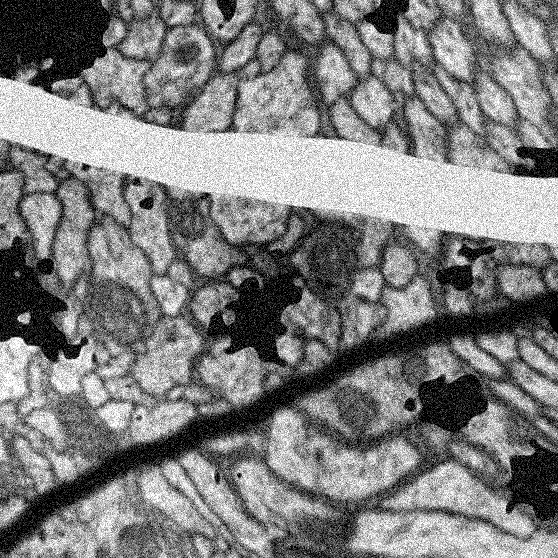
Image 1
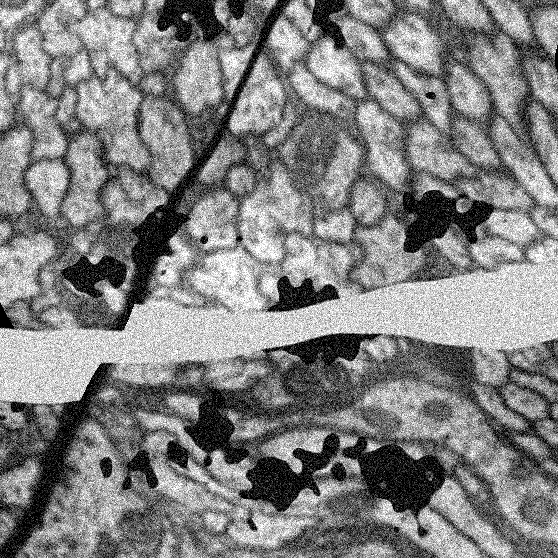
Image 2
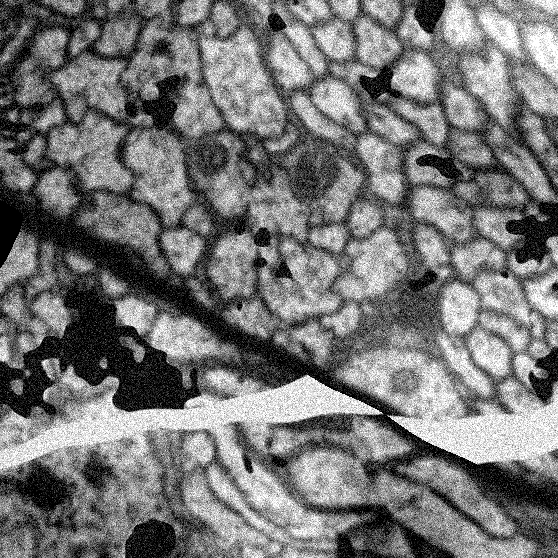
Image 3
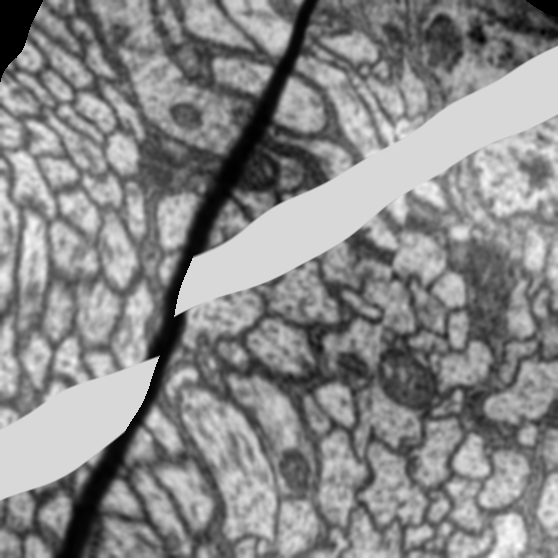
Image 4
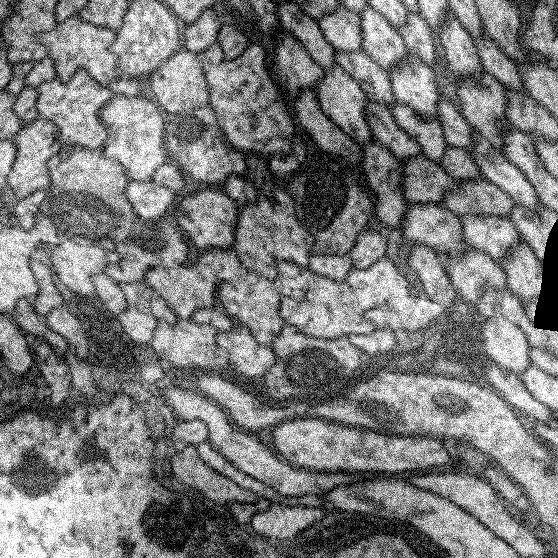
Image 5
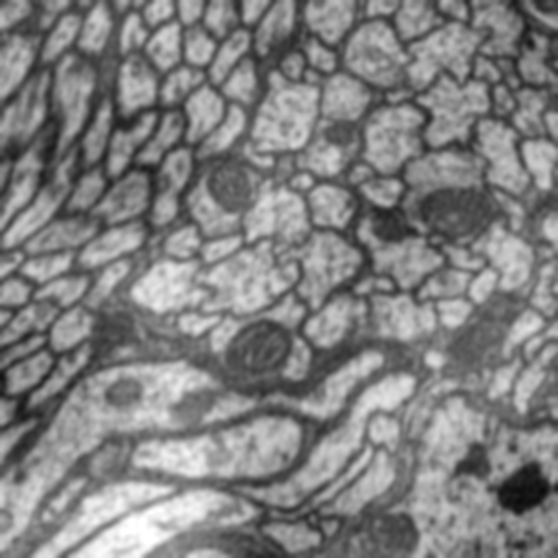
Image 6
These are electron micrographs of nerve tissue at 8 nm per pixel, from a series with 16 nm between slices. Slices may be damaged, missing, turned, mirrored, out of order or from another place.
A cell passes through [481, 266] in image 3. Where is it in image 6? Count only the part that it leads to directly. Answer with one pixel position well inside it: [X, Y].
[64, 292]

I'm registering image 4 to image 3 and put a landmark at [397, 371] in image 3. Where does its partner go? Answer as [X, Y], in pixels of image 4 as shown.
[188, 125]

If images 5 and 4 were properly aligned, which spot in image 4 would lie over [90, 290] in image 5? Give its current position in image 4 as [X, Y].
[474, 341]

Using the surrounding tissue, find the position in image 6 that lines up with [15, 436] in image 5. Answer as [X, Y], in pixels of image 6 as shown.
[552, 448]

